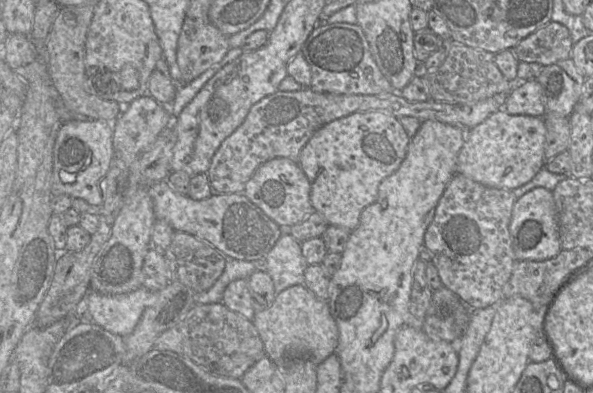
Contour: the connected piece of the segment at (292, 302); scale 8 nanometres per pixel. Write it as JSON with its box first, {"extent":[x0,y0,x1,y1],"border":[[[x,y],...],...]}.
{"extent":[252,285,338,365],"border":[[[304,285],[292,286],[276,295],[273,304],[268,309],[255,313],[252,322],[267,356],[274,363],[306,357],[318,365],[335,353],[338,344],[338,328],[327,301],[317,298]]]}

